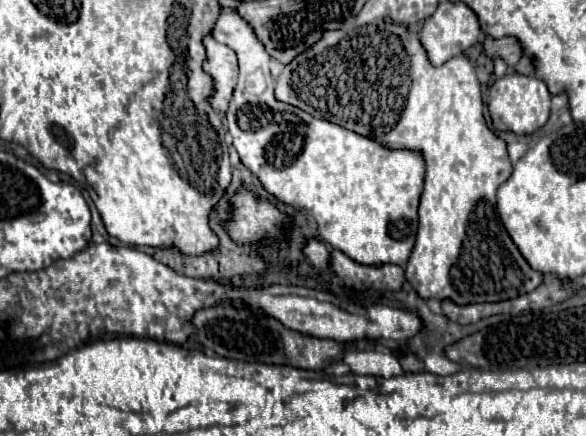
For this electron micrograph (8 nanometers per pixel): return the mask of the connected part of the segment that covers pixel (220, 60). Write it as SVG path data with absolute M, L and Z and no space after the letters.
M212 34L203 37L203 45L207 54L203 71L207 71L207 75L211 75L215 83L215 93L207 101L217 113L225 113L237 83L239 73L237 56L233 50L230 55L228 52L220 52L220 45Z

